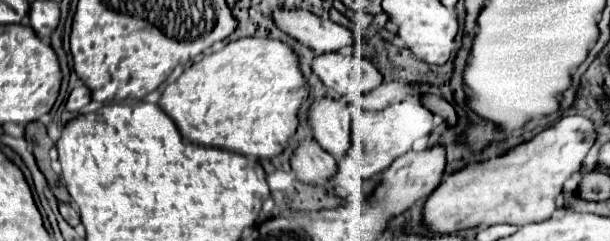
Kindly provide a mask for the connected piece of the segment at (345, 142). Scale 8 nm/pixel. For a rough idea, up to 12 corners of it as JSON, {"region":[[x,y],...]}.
{"region":[[320,98],[310,110],[316,142],[336,160],[352,146],[348,106]]}

